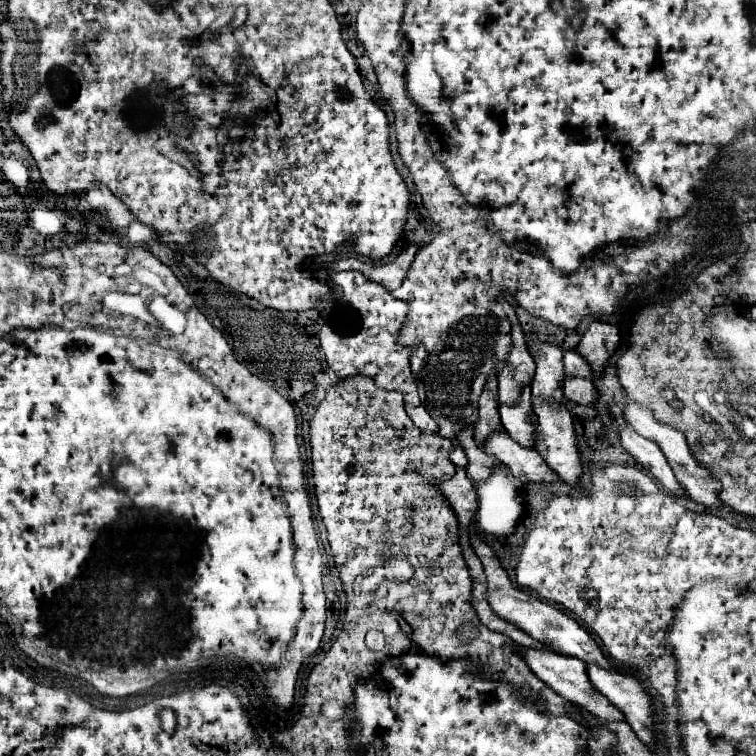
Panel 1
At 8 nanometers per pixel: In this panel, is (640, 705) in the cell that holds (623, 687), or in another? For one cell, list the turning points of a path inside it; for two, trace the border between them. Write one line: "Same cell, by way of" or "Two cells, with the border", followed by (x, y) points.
Same cell, by way of (632, 693)

